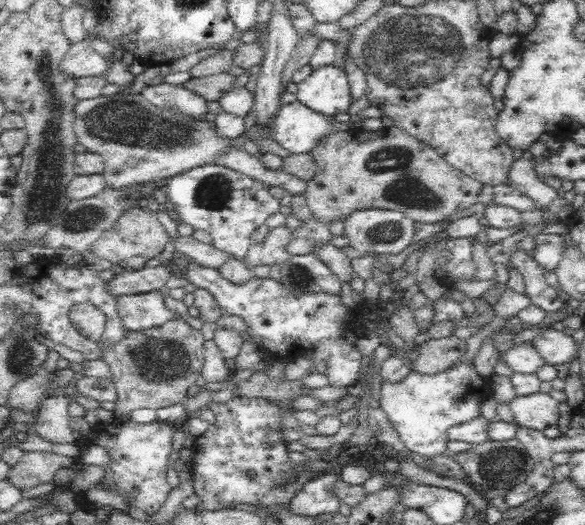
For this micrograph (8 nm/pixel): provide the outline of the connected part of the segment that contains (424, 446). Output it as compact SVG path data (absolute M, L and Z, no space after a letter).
M471 364L449 367L446 371L441 371L435 375L419 375L412 371L401 381L395 381L395 383L382 378L381 386L382 398L378 408L387 416L391 428L397 431L409 450L428 458L435 458L437 455L447 453L446 442L448 441L449 427L457 425L457 423L471 421L473 417L480 415L480 402L492 397L488 378L477 374L475 370L471 370Z

